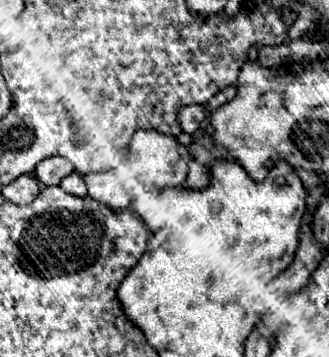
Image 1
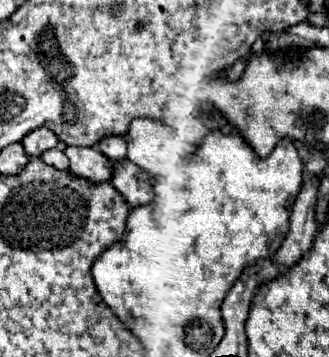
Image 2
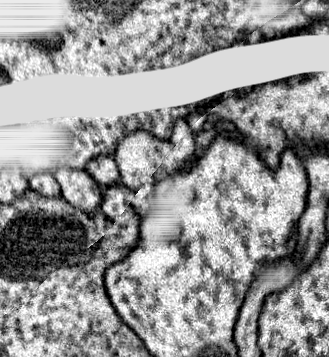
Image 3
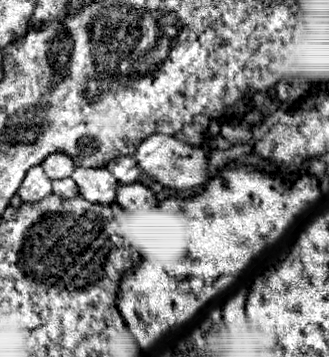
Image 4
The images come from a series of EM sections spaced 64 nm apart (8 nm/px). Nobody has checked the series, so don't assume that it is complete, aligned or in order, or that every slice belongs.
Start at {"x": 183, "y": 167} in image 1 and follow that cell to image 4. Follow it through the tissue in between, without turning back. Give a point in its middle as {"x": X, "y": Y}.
{"x": 168, "y": 163}

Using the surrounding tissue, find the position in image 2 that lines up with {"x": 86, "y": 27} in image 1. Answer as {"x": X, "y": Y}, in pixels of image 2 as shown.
{"x": 90, "y": 16}

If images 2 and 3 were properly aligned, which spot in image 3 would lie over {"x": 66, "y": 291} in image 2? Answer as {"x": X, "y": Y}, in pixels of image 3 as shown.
{"x": 81, "y": 303}

